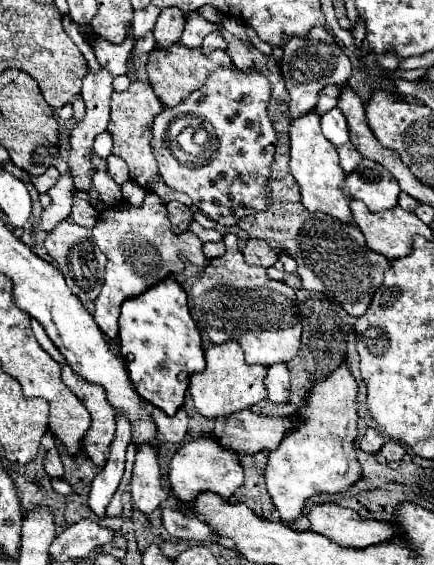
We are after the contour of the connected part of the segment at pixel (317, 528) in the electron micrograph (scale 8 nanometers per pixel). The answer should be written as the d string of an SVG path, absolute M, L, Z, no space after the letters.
M313 504L307 520L309 530L323 534L345 548L365 548L393 536L393 528L389 524L361 518L357 512L337 504Z

